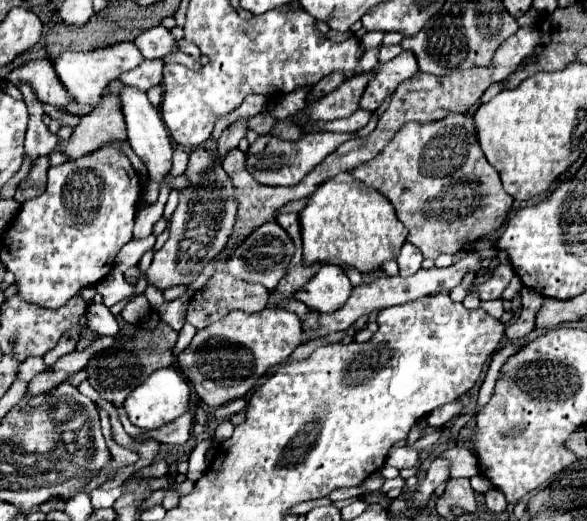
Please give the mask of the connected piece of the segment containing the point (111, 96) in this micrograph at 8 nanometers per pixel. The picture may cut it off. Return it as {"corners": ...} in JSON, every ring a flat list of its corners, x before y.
{"corners":[[116,80,108,86,104,92,104,98,100,106,94,108,92,114,84,116,80,126,72,132,68,142,62,142,60,148,70,158,80,158,84,154,90,154,104,146,106,142,126,140,126,122,122,114,122,102,120,102,120,90,122,82]]}

